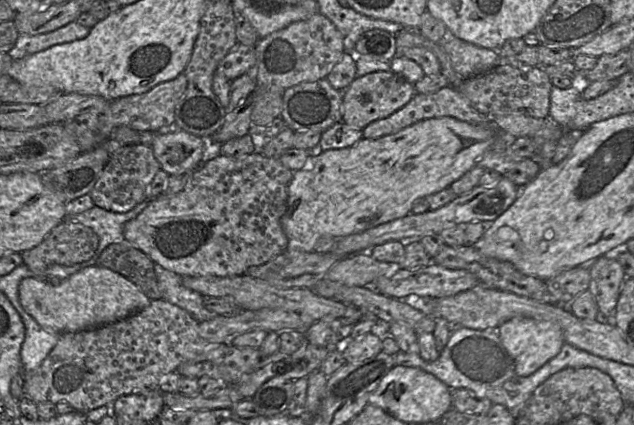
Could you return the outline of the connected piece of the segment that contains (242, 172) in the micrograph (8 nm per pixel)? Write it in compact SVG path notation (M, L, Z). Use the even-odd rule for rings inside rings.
M258 151L238 158L214 153L206 159L181 192L151 199L138 216L126 222L124 238L154 263L181 276L243 275L248 268L265 264L284 253L288 239L281 218L287 210L288 185L294 172L277 158L268 158Z

